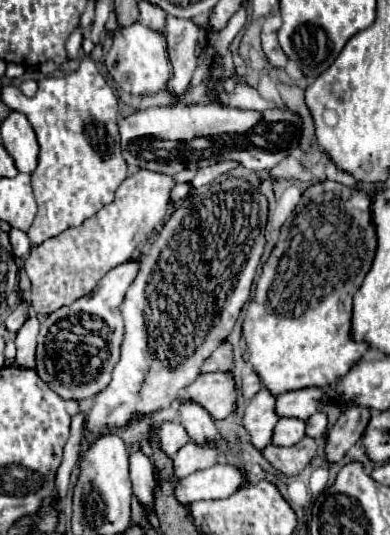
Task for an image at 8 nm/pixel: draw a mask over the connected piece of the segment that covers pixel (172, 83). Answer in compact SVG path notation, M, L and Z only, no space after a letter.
M167 16L165 38L169 60L173 64L173 78L167 84L167 92L181 98L191 90L191 78L197 70L199 58L195 54L195 46L201 38L201 28L193 20Z

